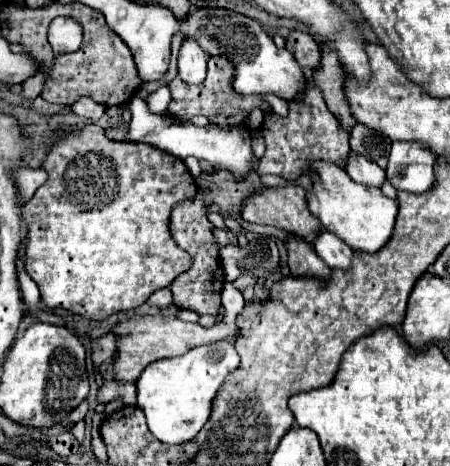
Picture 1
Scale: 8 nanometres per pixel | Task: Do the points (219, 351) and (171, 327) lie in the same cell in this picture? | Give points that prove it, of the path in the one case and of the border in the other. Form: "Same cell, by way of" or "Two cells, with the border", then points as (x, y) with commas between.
Two cells, with the border (141, 373), (148, 364), (156, 360), (183, 356), (188, 350), (192, 350), (192, 348), (202, 344), (213, 344), (220, 340), (234, 340)

